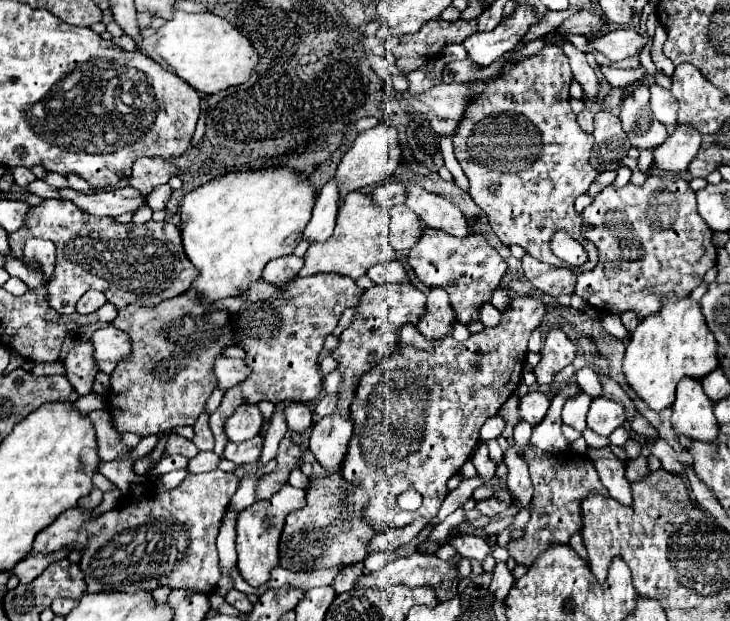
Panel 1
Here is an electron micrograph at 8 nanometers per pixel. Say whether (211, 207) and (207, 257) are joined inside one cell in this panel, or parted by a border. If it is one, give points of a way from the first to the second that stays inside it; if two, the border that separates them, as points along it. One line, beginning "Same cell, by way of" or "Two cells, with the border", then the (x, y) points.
Same cell, by way of (213, 250)

